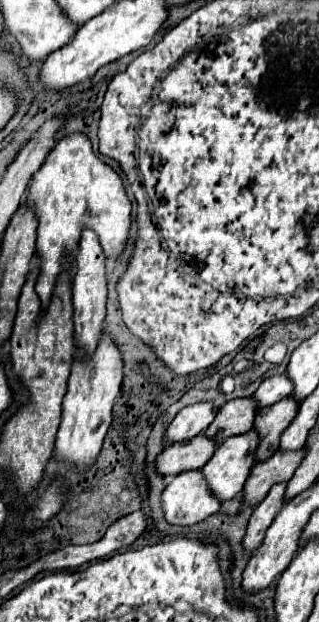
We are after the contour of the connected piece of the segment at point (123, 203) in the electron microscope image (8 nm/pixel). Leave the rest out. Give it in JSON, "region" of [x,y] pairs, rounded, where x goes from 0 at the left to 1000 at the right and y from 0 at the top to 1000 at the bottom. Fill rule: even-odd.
{"region":[[[226,214],[182,227],[125,275],[100,285],[82,323],[119,342],[113,407],[132,436],[113,455],[113,471],[132,494],[150,494],[176,445],[194,436],[194,413],[238,404],[257,368],[276,365],[313,381],[313,394],[339,413],[364,413],[389,400],[408,371],[414,326],[401,323],[376,281],[295,249],[282,223],[257,214]]]}

